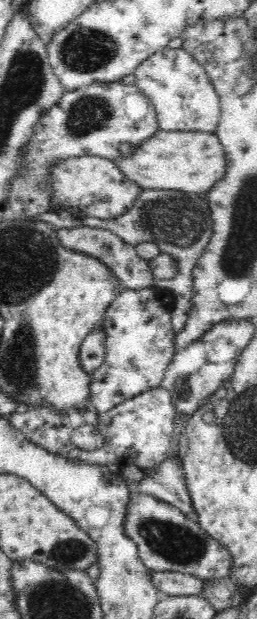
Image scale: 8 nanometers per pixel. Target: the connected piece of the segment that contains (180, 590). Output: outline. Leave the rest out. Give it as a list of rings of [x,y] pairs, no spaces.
[[[150,570],[150,578],[162,596],[201,595],[205,587],[204,580],[179,572]]]

